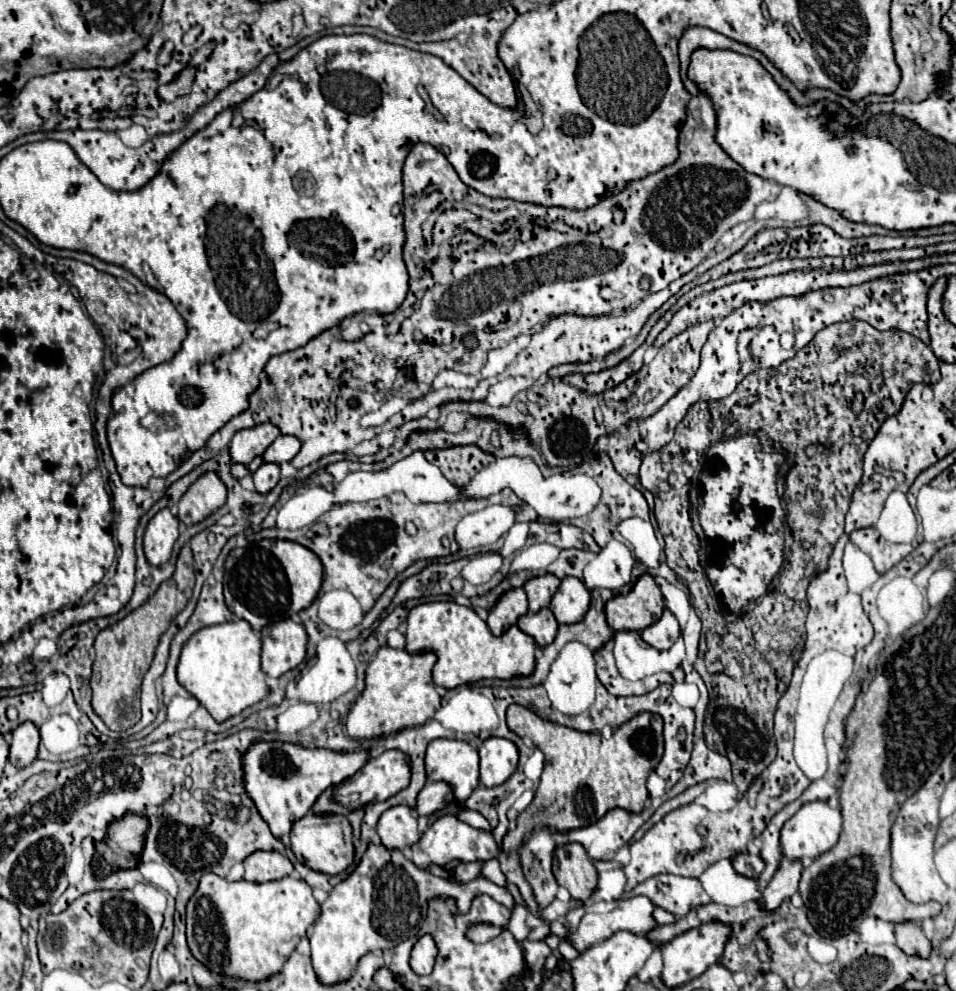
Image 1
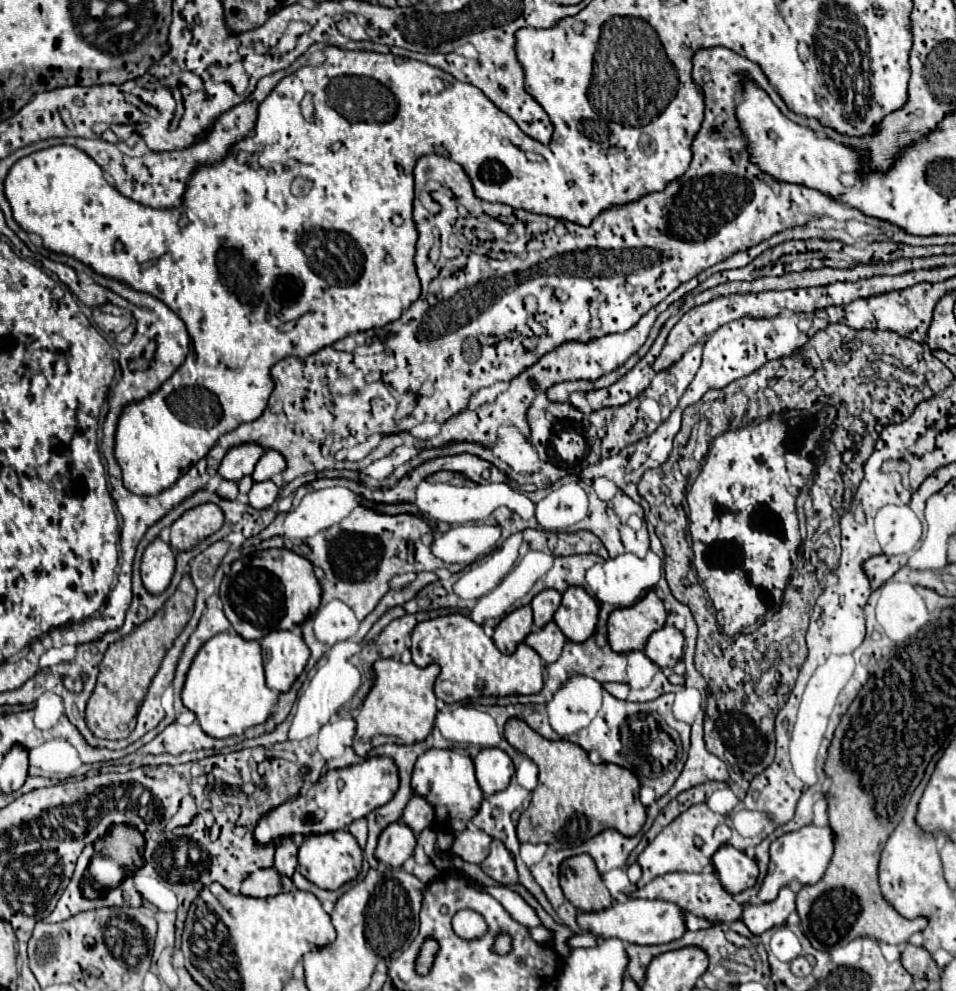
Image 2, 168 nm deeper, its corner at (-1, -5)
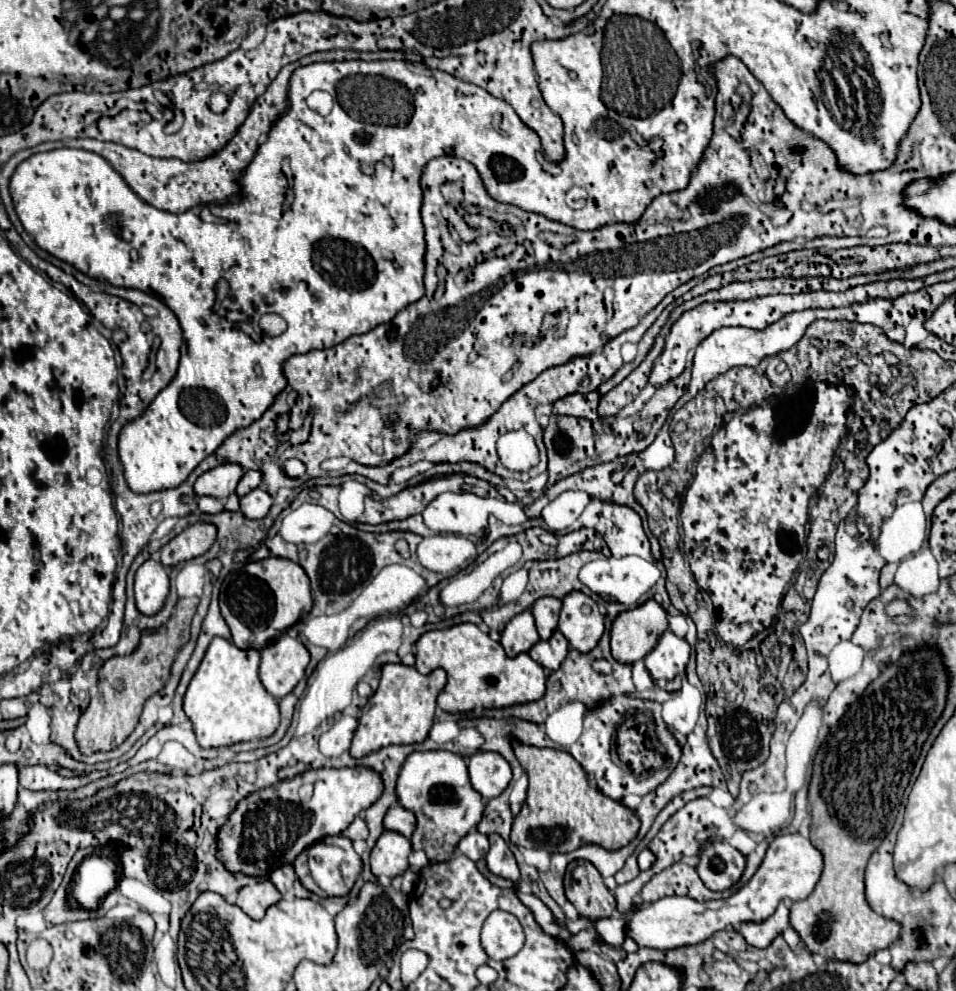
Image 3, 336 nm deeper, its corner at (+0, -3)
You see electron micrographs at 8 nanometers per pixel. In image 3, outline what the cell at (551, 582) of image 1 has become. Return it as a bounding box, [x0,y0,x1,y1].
[531,597,561,639]

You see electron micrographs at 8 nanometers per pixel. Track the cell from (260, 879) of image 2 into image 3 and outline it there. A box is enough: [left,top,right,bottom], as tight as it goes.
[237,879,281,919]

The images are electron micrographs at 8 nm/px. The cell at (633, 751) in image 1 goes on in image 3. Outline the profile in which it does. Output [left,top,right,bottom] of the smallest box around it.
[511,737,641,853]

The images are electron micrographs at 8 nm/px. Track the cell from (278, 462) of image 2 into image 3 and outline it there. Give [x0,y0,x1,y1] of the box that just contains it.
[237,471,261,497]

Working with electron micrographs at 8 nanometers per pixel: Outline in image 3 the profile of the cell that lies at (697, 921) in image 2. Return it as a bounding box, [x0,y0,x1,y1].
[739,901,789,947]

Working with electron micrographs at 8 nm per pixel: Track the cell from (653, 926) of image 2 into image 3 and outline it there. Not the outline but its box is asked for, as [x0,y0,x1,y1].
[625,833,823,949]

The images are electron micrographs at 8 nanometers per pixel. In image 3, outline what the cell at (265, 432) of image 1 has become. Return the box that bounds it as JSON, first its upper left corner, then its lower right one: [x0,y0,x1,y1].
[193,463,245,499]

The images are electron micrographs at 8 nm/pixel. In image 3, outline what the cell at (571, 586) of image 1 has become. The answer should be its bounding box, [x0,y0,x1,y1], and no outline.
[559,591,605,653]

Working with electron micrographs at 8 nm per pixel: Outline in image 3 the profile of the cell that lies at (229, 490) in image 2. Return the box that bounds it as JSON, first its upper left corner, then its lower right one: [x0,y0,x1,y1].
[197,495,223,513]

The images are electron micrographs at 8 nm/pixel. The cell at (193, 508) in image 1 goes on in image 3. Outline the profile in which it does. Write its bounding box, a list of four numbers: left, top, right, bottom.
[161,523,217,567]

